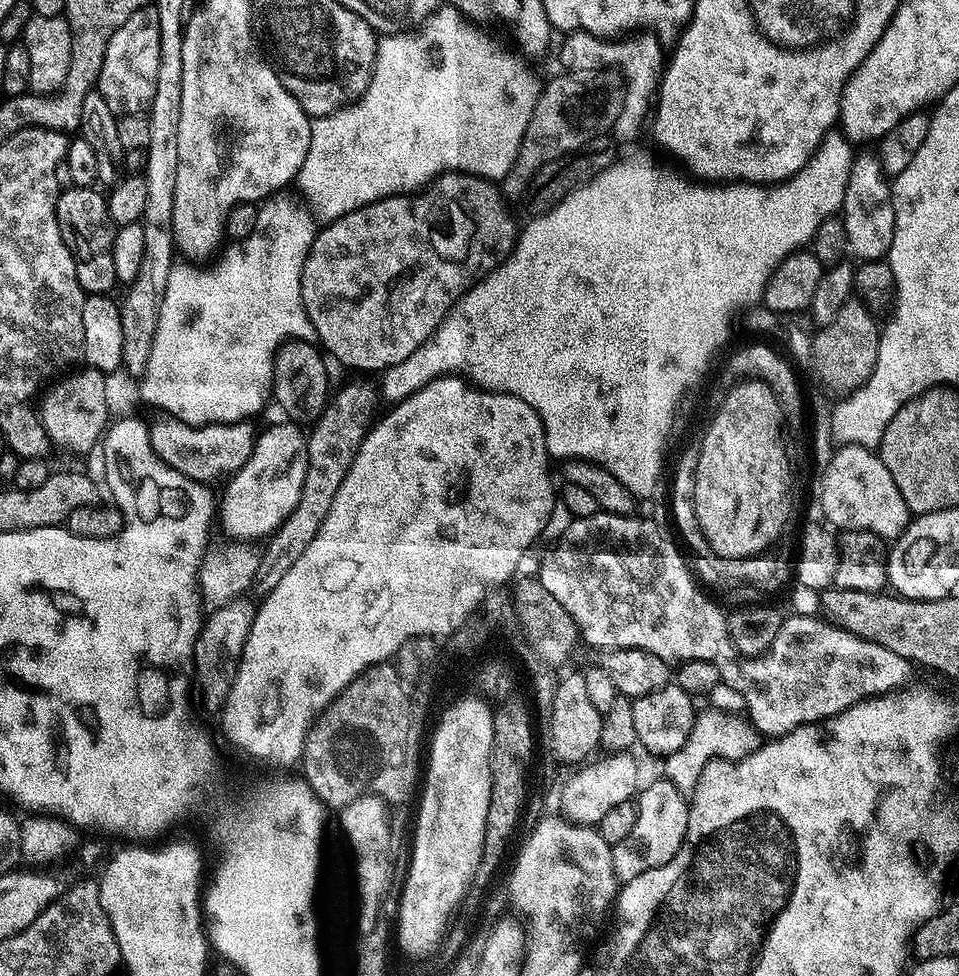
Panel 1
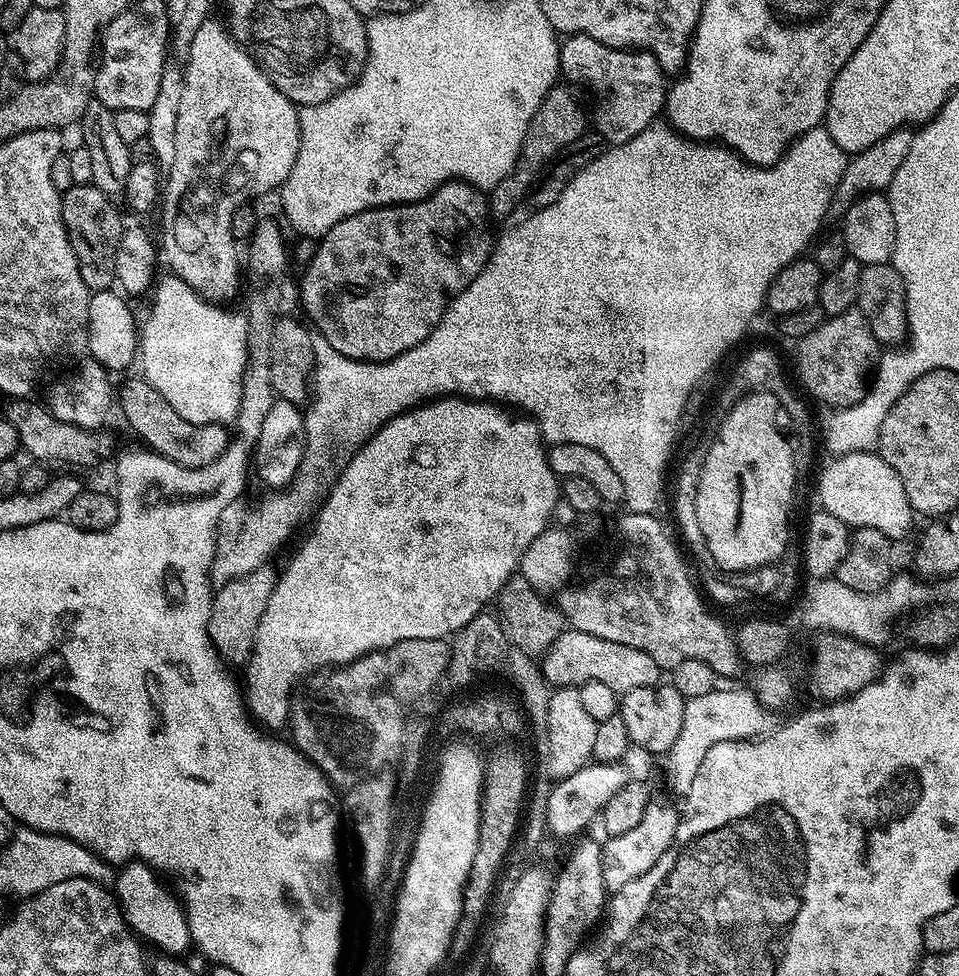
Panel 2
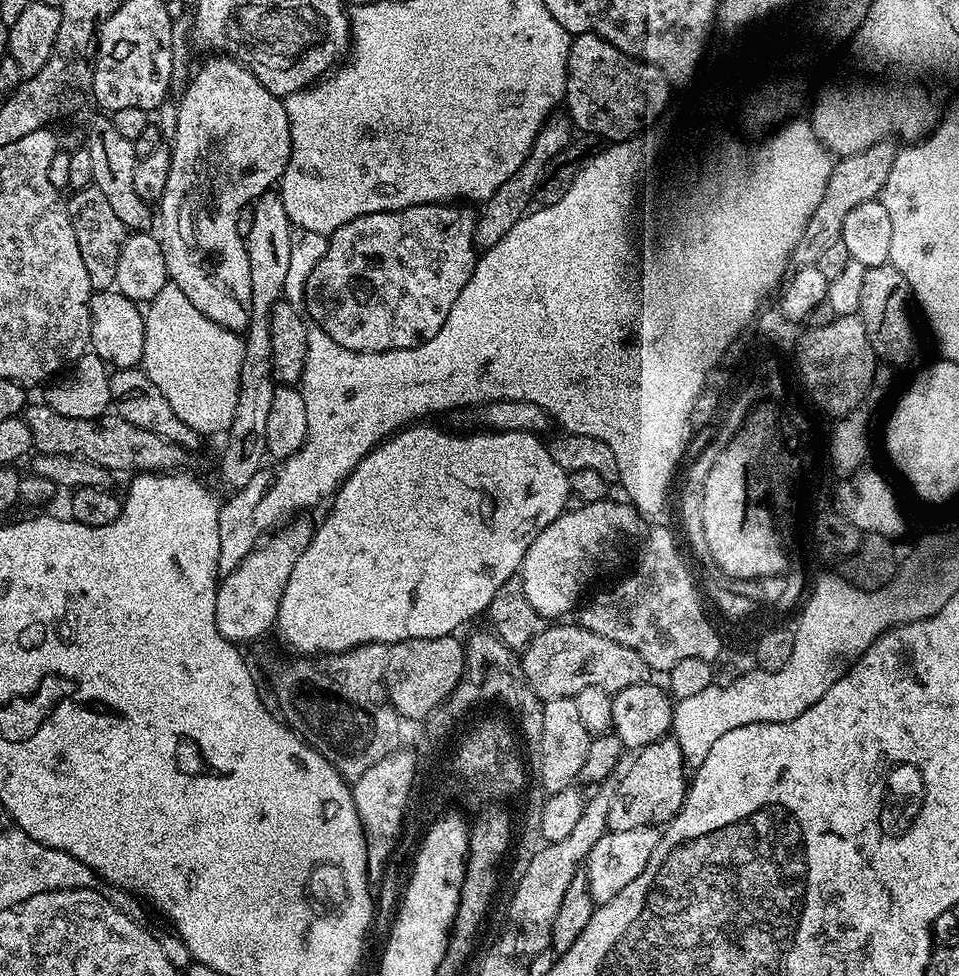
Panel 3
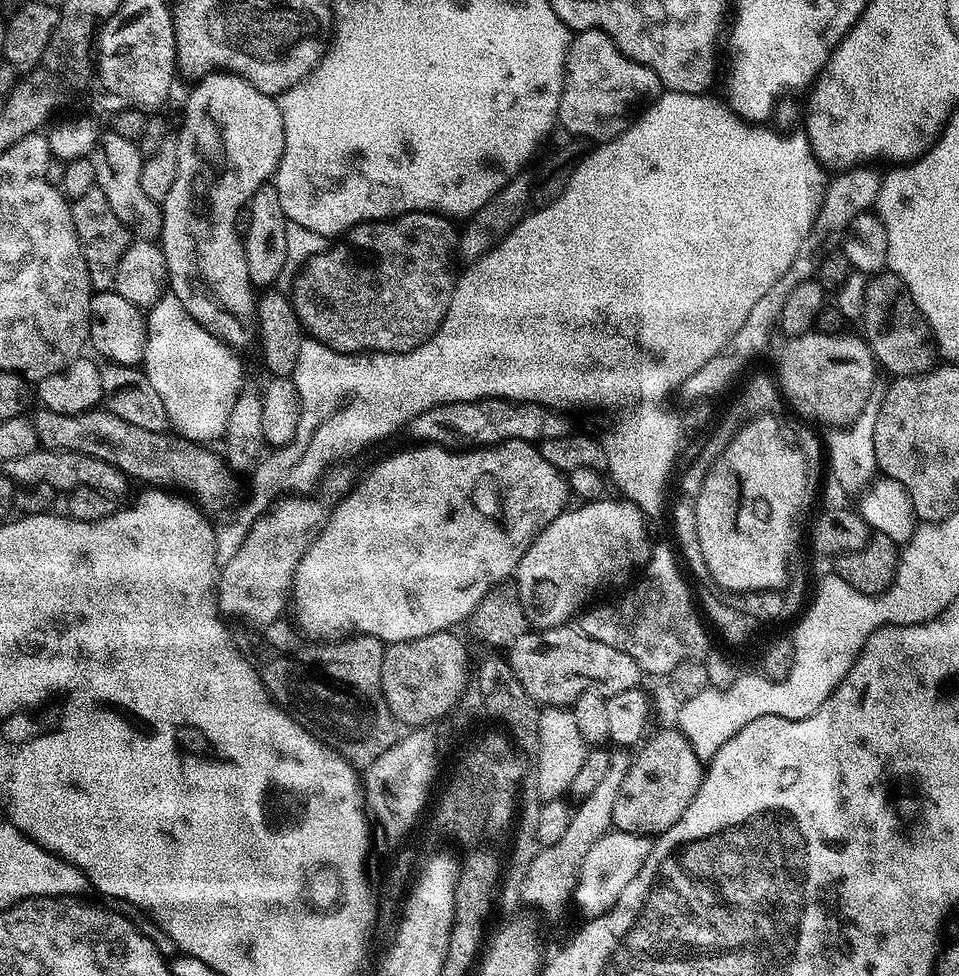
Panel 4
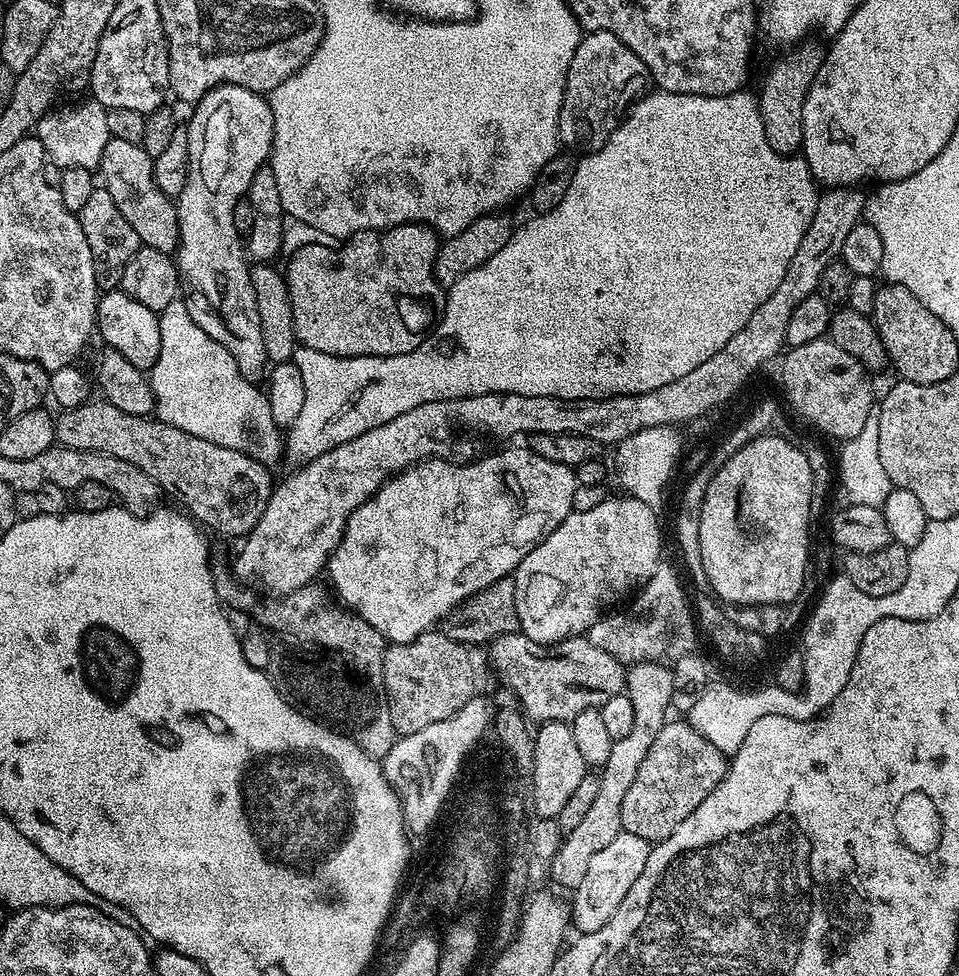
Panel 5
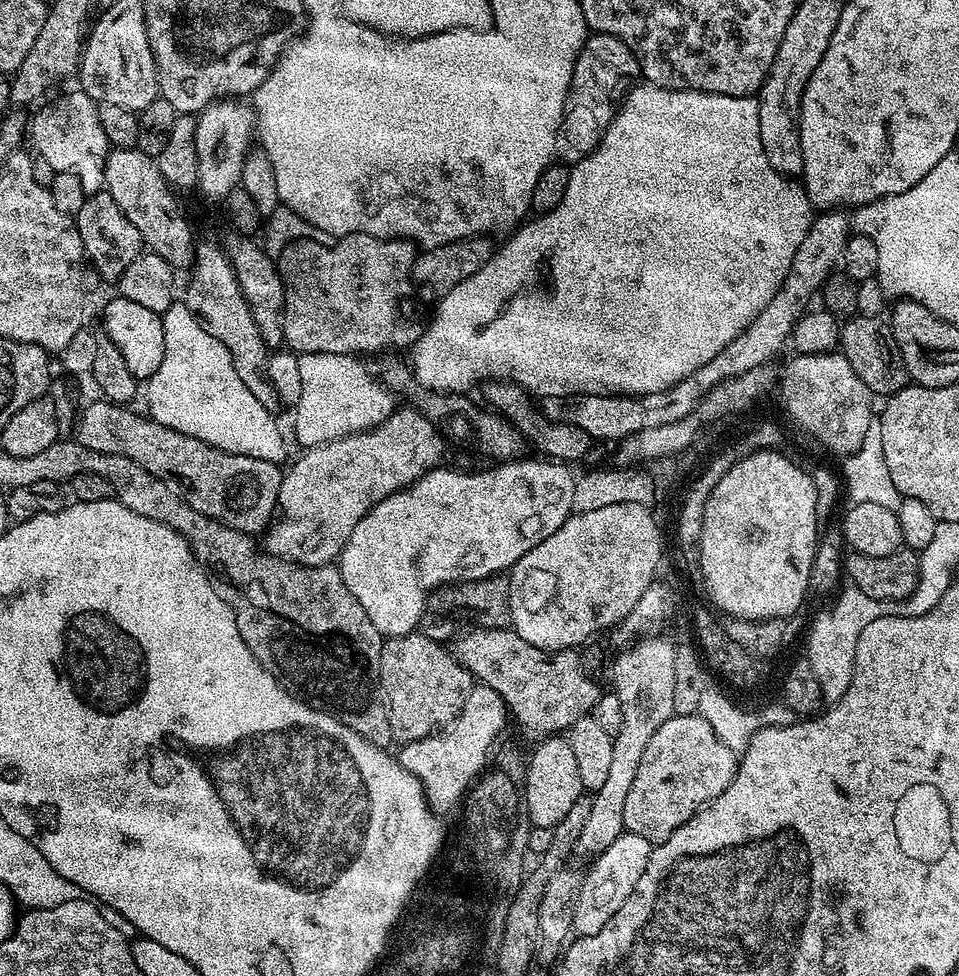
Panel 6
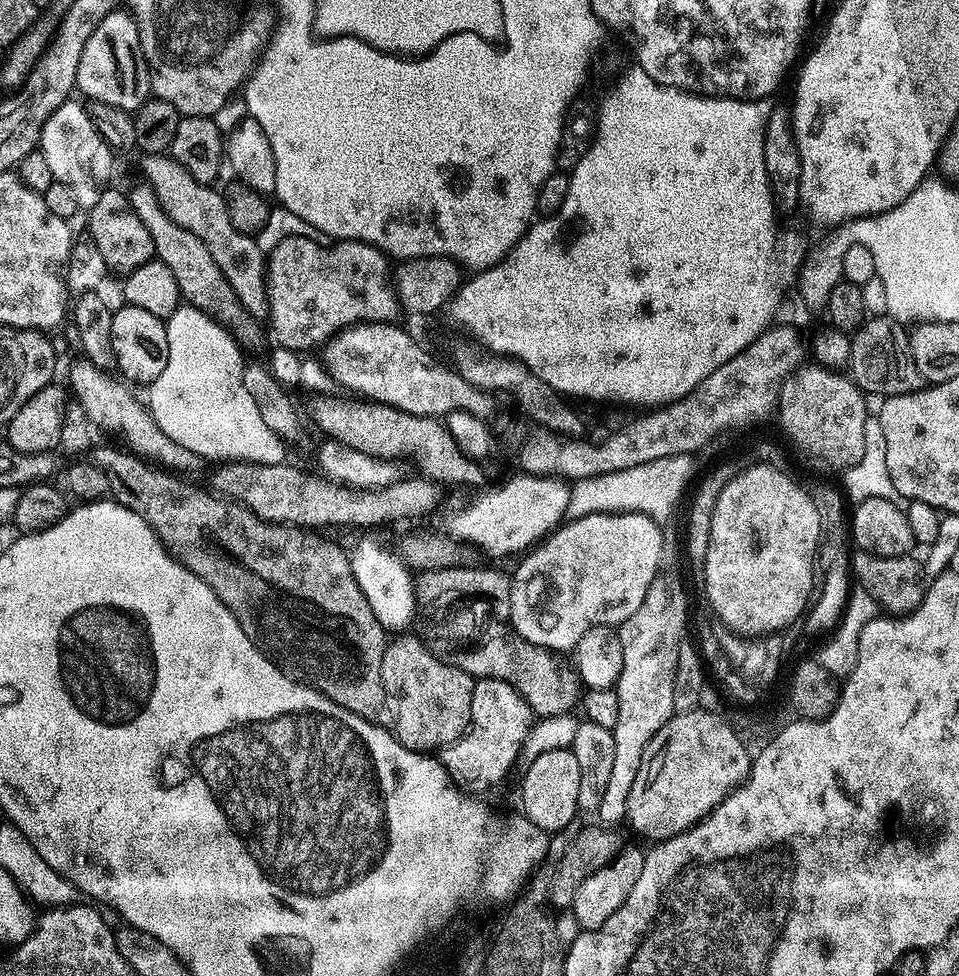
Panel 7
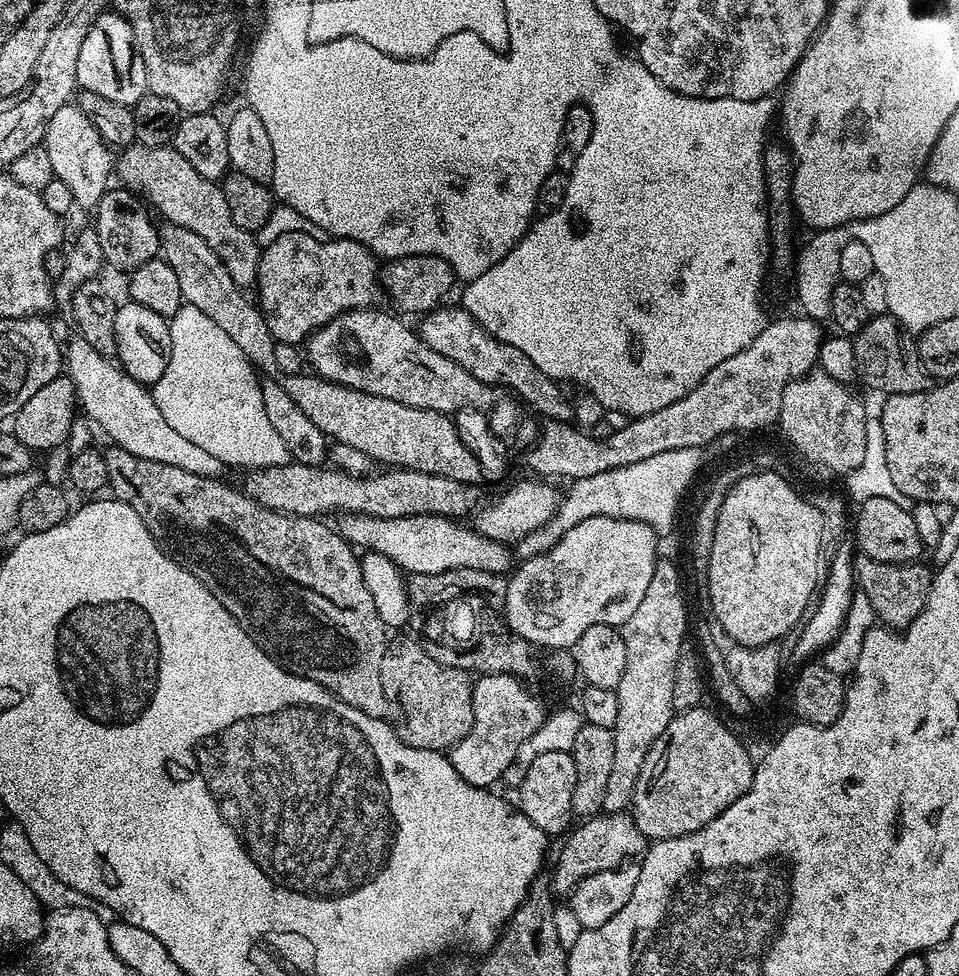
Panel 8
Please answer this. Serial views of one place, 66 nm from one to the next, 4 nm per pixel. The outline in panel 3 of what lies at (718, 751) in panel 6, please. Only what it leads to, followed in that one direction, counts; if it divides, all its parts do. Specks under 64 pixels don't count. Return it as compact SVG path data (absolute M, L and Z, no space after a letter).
M676 739L659 740L656 744L639 749L635 756L632 769L621 778L620 785L615 785L612 793L608 815L609 832L667 825L680 813L688 794L690 772L686 770L685 756Z

